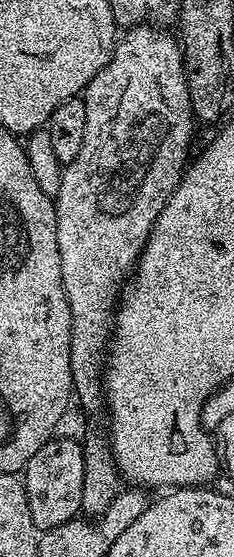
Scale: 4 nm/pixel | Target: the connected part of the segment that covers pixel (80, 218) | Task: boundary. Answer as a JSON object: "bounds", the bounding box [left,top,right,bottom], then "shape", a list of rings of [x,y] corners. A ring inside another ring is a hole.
{"bounds":[55,23,195,413],"shape":[[[149,23],[134,25],[122,32],[112,48],[113,58],[107,67],[103,67],[103,71],[99,71],[99,75],[85,86],[83,100],[87,111],[87,131],[83,131],[83,147],[79,147],[79,155],[62,168],[63,184],[55,198],[59,259],[73,324],[73,391],[76,400],[81,400],[82,407],[89,413],[97,413],[100,409],[102,412],[106,408],[103,354],[113,331],[115,298],[141,258],[149,233],[167,199],[171,199],[175,187],[181,182],[190,160],[189,140],[193,137],[195,118],[185,78],[185,58],[178,38],[165,32],[169,31],[162,31]]]}

